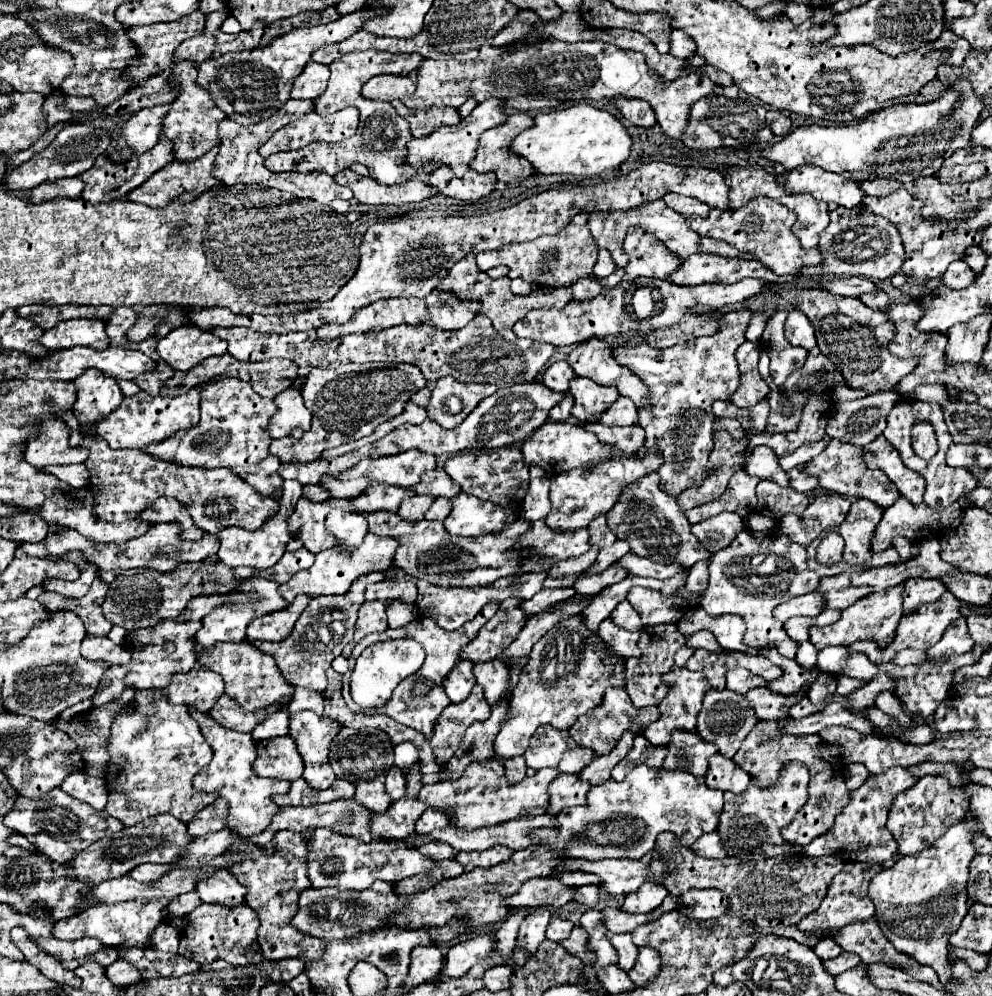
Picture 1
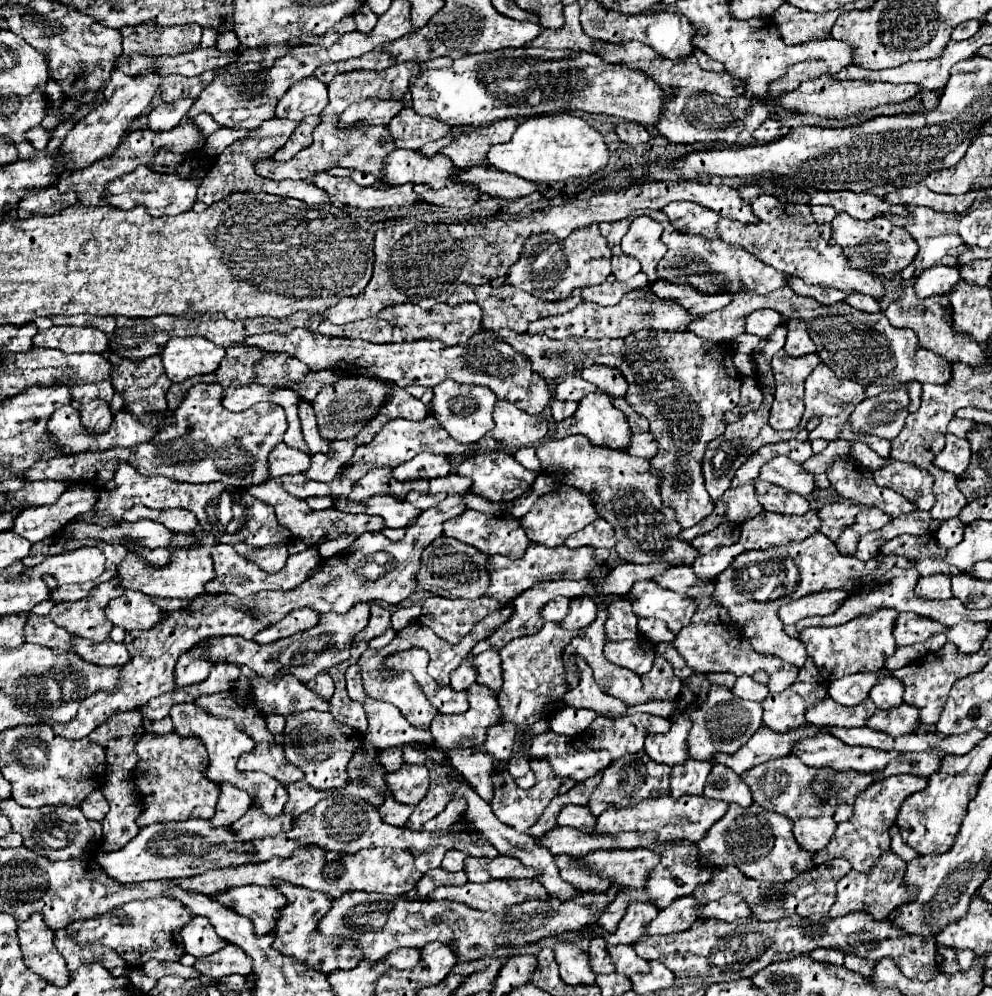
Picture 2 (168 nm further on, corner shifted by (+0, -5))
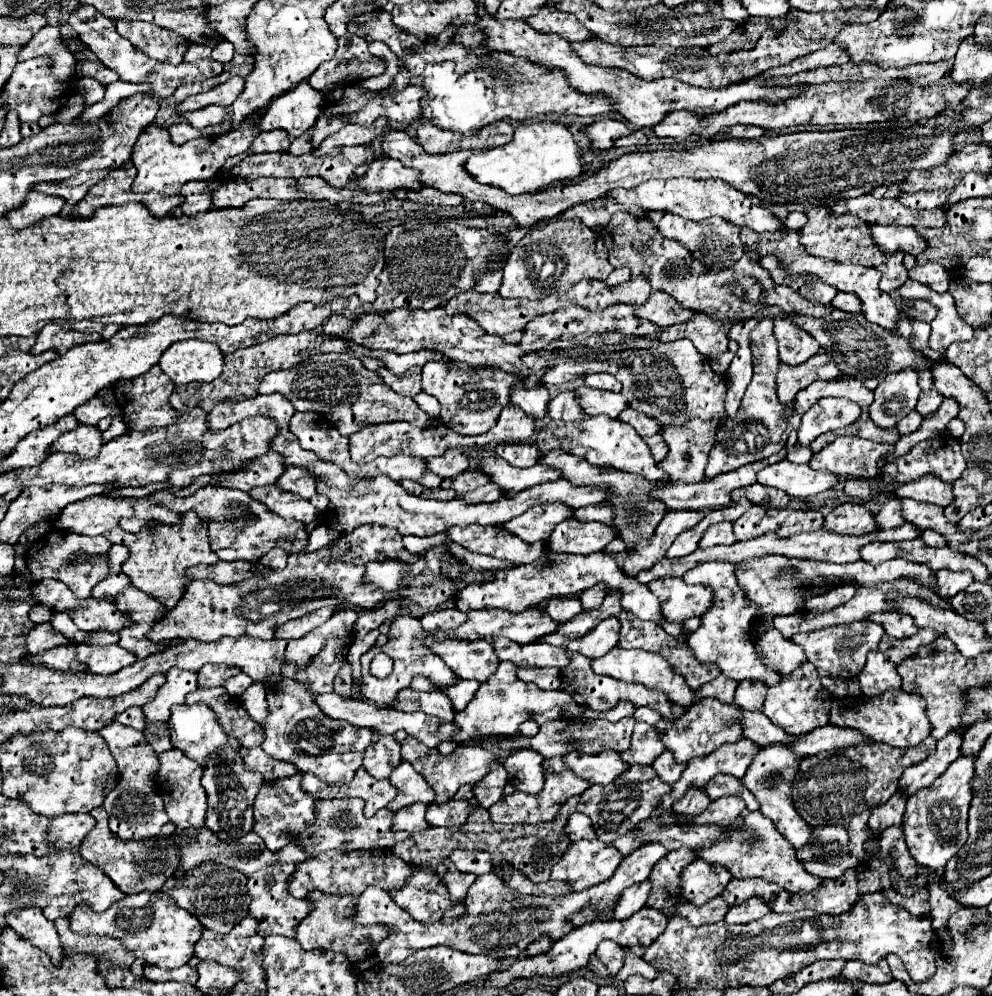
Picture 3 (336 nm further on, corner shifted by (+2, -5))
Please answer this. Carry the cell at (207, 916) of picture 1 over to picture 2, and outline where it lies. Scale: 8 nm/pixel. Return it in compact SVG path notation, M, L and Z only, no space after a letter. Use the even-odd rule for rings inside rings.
M228 945L210 957L198 959L194 967L196 967L196 971L200 971L202 975L208 975L208 977L224 977L224 975L232 975L232 973L246 977L252 973L252 959L240 947Z

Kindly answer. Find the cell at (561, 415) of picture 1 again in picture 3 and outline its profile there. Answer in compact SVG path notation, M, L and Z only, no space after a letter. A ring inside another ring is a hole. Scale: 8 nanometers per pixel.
M564 391L564 393L556 395L548 405L548 415L552 419L562 419L562 421L580 421L580 419L588 417L582 411L582 407L576 403L572 391Z

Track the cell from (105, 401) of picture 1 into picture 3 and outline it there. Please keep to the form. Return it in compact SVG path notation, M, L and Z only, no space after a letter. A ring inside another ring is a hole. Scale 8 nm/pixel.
M80 423L76 429L60 435L52 445L52 451L78 453L80 457L96 457L102 445L102 431L96 425Z

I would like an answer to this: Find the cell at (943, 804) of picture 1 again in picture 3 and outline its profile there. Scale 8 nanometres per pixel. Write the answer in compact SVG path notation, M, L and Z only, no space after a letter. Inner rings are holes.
M960 755L950 767L926 789L916 791L908 797L906 811L904 811L904 835L908 849L918 865L926 865L932 869L942 869L952 855L960 851L964 841L968 839L966 819L968 819L968 805L972 801L972 779L976 773L974 767L976 757Z

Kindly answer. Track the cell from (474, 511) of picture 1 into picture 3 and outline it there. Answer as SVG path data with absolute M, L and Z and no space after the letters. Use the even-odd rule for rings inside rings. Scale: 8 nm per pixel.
M498 525L448 527L448 535L452 541L456 541L458 545L466 547L472 553L482 553L482 555L490 555L496 559L506 559L514 565L532 563L544 551L544 543L524 543L520 537L504 531Z

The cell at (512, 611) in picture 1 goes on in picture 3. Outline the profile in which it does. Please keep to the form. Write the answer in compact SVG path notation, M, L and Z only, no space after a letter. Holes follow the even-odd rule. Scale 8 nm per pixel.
M460 679L456 685L448 687L444 693L452 699L452 705L456 711L462 711L470 701L472 701L472 695L476 693L476 687L480 687L480 683L476 681L466 681L466 679Z

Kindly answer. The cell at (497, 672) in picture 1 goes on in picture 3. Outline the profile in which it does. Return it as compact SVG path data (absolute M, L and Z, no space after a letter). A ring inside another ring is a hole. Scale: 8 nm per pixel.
M428 635L428 647L444 659L444 663L462 679L488 681L498 667L492 643L488 641L460 641L460 639L434 639Z

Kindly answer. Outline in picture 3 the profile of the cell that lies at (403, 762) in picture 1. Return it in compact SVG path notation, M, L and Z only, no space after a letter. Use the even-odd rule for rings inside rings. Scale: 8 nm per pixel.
M382 735L366 749L364 769L376 779L386 779L400 765L400 761L400 745L394 735Z

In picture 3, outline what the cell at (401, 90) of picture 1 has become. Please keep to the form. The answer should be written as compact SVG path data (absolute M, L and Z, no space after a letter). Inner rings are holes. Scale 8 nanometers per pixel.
M380 117L376 119L376 123L364 127L364 125L356 125L356 123L346 123L340 131L336 131L334 135L326 137L320 147L316 149L316 155L326 155L330 153L334 147L342 147L342 145L364 145L370 143L372 139L376 139L378 135L382 135L386 131L388 119Z

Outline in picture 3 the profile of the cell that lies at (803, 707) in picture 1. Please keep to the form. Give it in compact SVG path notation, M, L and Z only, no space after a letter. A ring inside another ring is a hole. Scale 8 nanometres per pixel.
M888 691L876 697L842 697L834 699L830 709L830 723L840 727L856 727L874 741L884 741L892 747L914 747L930 735L930 723L924 715L924 699L906 691Z

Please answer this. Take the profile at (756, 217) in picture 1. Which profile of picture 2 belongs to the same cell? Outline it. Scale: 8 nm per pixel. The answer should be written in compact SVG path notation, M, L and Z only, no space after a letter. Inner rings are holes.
M760 195L752 211L760 217L760 223L756 225L742 225L732 219L720 219L718 223L718 235L726 243L736 243L756 255L766 265L772 265L774 269L796 275L808 285L830 285L844 291L858 291L864 295L872 295L874 299L884 297L884 281L870 273L850 267L850 259L846 259L842 247L830 245L830 225L818 225L812 219L810 205L794 205L794 203L780 203L772 195Z

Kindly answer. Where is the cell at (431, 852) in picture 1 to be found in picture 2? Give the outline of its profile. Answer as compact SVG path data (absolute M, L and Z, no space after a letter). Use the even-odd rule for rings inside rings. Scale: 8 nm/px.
M452 849L452 851L448 851L448 853L444 855L442 869L446 869L446 871L462 871L462 869L464 869L464 861L466 861L466 857L470 857L470 855L466 855L464 851L456 851L456 849Z

